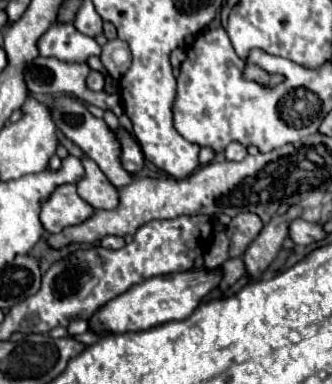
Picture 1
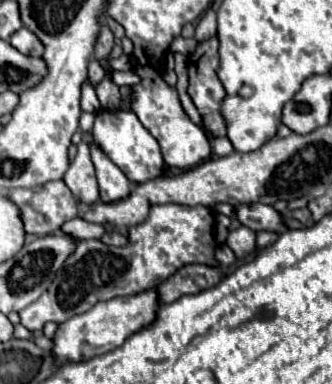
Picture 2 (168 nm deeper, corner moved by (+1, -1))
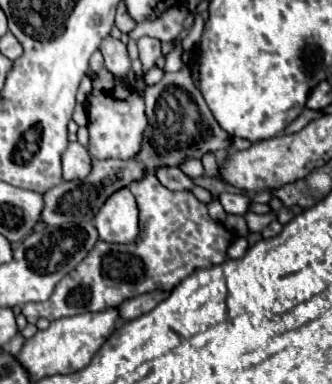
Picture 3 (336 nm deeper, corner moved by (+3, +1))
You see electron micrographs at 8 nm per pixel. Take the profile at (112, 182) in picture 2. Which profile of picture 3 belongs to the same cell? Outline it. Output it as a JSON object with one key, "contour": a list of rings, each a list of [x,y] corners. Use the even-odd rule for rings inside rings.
{"contour":[[[128,189],[116,191],[104,207],[96,213],[96,229],[102,241],[108,243],[132,243],[138,233],[138,205]]]}

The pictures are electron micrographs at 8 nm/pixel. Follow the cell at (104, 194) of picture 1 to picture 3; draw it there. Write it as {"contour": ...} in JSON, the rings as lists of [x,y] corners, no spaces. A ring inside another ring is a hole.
{"contour":[[[70,143],[62,153],[64,179],[84,179],[84,175],[88,175],[90,171],[90,163],[92,163],[92,157],[88,149],[82,147],[80,143]]]}

